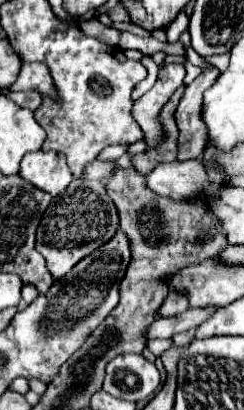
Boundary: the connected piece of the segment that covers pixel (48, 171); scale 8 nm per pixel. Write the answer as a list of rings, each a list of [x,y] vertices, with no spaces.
[[[54,151],[26,153],[20,163],[18,175],[50,195],[62,193],[62,189],[66,189],[72,181],[72,173],[66,165],[66,159]]]

